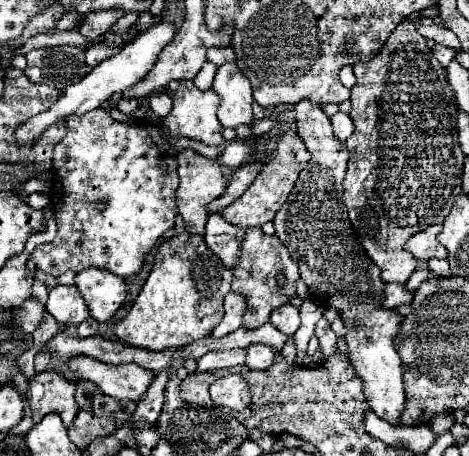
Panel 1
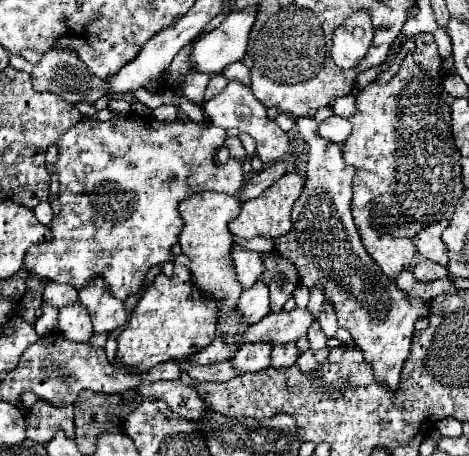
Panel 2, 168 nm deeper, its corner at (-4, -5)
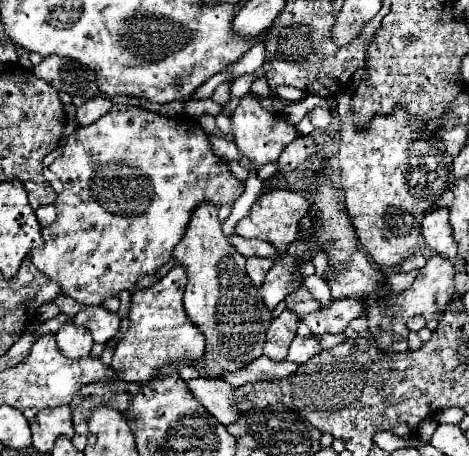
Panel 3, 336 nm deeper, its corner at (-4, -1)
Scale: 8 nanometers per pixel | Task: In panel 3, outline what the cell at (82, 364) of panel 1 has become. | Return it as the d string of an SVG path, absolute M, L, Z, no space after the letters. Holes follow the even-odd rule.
M198 377L186 381L188 393L212 415L216 417L222 425L230 425L238 419L240 411L236 409L232 401L232 385L224 383L222 379L208 379L208 377Z

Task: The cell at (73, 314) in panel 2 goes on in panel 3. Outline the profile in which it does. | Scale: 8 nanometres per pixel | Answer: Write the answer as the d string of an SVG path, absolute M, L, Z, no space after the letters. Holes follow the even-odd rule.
M68 321L58 329L56 341L60 351L70 359L86 357L94 345L88 331L84 331L84 327L76 327L74 321Z

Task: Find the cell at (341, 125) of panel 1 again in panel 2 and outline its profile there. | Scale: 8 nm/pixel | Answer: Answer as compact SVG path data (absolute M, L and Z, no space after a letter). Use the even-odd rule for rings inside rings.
M330 115L326 121L318 125L318 135L334 143L344 143L344 139L348 137L348 131L350 131L348 119L342 119L338 115Z

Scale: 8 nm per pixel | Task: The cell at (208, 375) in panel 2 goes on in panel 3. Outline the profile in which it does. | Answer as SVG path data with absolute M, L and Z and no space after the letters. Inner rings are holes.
M260 357L248 367L242 367L240 371L230 371L228 375L224 375L224 381L238 387L238 385L252 383L252 381L282 379L282 377L288 377L296 367L298 365L290 361L268 361L266 357Z

